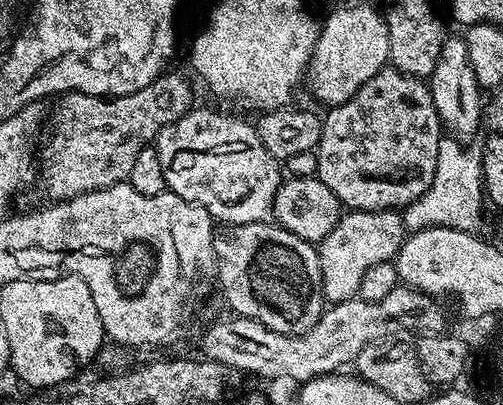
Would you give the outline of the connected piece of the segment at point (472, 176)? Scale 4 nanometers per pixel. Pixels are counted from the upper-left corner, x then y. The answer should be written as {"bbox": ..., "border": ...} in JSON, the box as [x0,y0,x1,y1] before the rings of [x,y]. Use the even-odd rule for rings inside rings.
{"bbox":[403,138,486,232],"border":[[[455,138],[440,141],[438,169],[427,193],[421,199],[403,208],[404,226],[409,232],[423,227],[457,227],[459,231],[472,231],[480,223],[480,210],[486,207],[484,180],[480,178],[480,156],[475,150],[463,151]]]}

